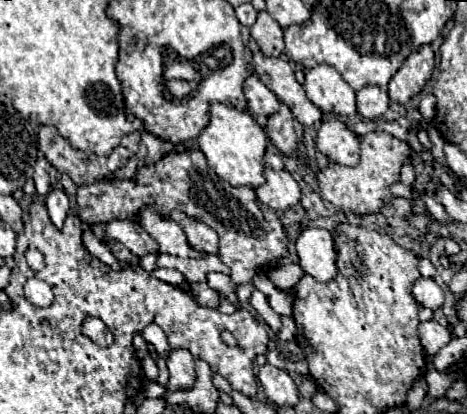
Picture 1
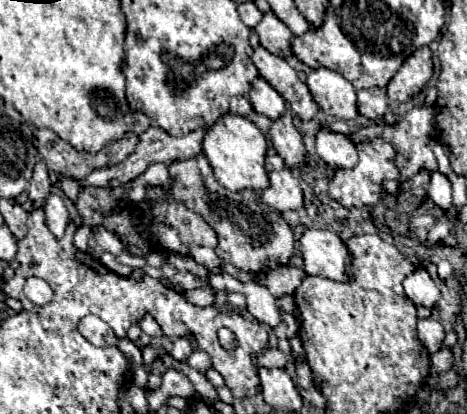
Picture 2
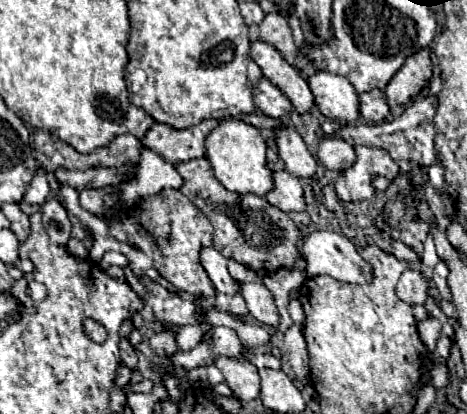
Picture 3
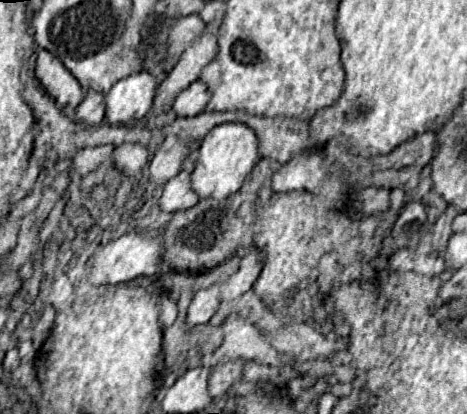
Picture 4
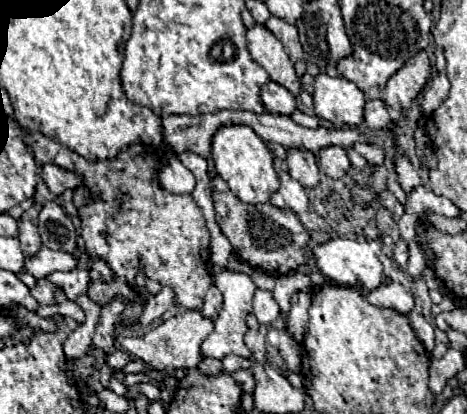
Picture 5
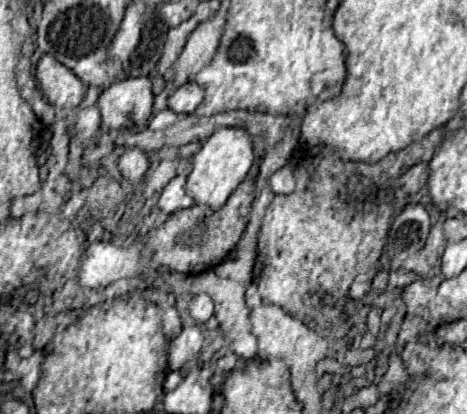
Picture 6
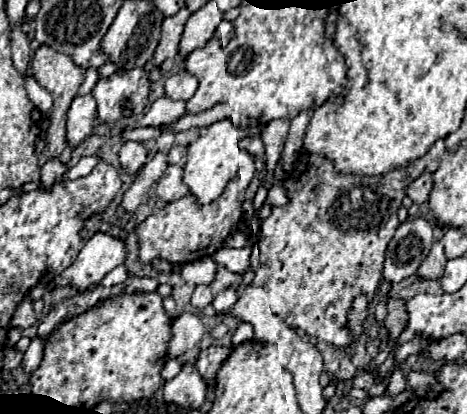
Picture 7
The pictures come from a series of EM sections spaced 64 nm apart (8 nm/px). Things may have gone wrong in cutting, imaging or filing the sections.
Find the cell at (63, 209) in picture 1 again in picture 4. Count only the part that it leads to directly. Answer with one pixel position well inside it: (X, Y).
(410, 225)

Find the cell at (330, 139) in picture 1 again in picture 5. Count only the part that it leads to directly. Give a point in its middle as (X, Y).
(334, 159)

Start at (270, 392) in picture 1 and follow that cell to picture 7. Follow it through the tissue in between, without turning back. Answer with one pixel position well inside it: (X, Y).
(188, 390)

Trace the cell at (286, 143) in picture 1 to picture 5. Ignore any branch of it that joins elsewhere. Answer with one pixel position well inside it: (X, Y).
(302, 167)

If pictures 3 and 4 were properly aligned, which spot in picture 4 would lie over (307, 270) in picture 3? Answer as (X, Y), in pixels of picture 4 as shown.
(159, 270)

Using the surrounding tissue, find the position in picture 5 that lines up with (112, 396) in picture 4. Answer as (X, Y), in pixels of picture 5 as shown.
(354, 396)

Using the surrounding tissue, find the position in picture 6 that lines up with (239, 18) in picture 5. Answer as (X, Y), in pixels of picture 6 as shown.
(227, 18)

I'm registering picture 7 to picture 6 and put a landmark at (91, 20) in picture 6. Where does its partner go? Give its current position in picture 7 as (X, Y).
(89, 8)

